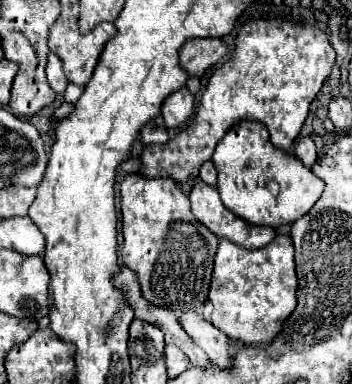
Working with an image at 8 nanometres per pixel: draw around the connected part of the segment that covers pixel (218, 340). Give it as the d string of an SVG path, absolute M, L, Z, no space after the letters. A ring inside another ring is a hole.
M186 311L180 319L180 325L184 331L192 337L192 341L206 351L206 355L220 367L230 367L230 339L226 333L222 333L218 327L214 327L210 321L206 321L200 313Z

